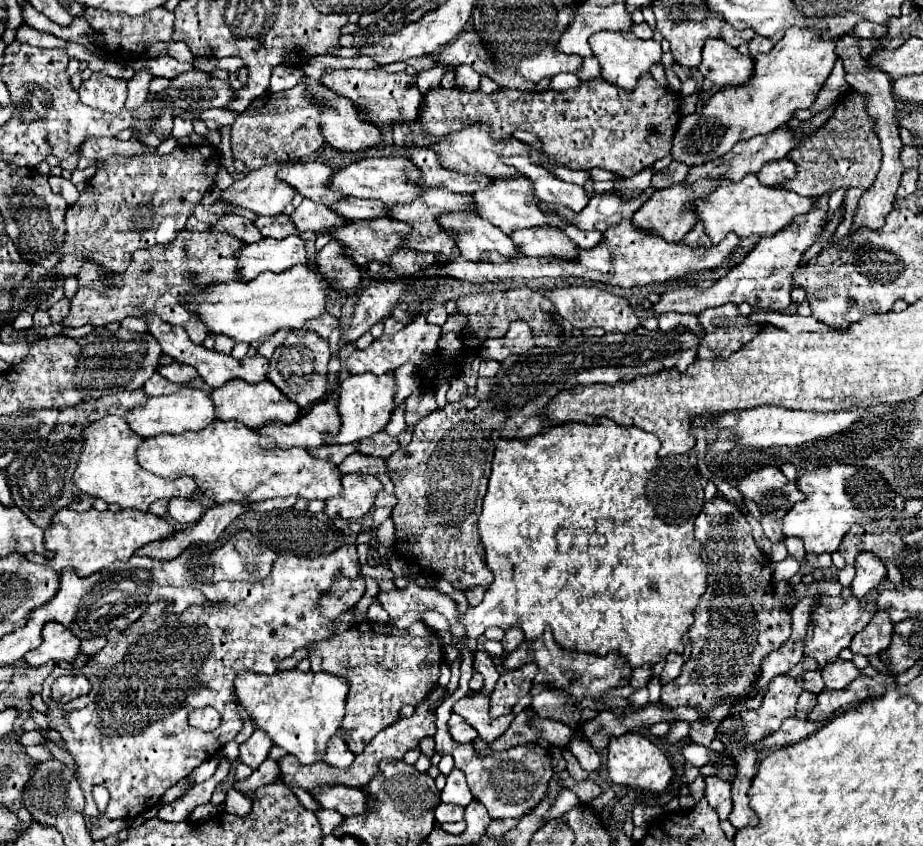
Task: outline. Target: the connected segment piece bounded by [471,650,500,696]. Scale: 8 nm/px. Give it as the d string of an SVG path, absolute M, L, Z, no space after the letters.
M478 650L475 654L474 668L481 673L484 679L484 687L478 692L471 692L472 694L480 694L483 696L490 696L495 688L496 682L500 674L496 670L492 657L484 650Z

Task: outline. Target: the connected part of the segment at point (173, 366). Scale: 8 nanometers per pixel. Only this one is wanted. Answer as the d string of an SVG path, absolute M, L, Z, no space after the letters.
M169 363L169 365L161 367L159 371L165 379L169 379L171 383L177 383L177 385L187 385L189 381L193 381L197 377L197 369L193 369L191 365L181 365L181 363Z

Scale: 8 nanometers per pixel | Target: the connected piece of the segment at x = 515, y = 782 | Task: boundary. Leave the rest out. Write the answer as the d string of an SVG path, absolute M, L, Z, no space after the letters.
M451 629L453 633L453 647L457 647L461 651L463 663L461 663L461 679L459 679L459 688L449 695L439 707L437 707L437 733L435 733L435 753L439 755L451 755L455 759L455 767L459 771L465 773L467 777L467 785L475 797L475 801L479 801L481 805L485 805L487 813L491 819L513 819L513 817L521 817L529 811L533 811L539 801L545 797L547 791L547 783L553 775L551 769L551 755L549 751L537 747L537 745L529 745L529 747L511 747L507 751L497 751L497 753L487 753L485 757L475 757L473 753L473 745L471 743L457 743L453 741L449 729L447 729L447 721L451 715L451 707L465 697L470 692L469 682L471 679L471 667L473 667L473 659L471 653L465 645L461 645L461 641L465 639L465 631L463 629Z

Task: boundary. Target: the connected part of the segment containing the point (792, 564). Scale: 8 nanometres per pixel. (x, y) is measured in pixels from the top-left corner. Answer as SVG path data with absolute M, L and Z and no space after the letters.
M787 557L783 561L773 563L773 583L789 581L795 573L799 573L799 563L793 557Z

